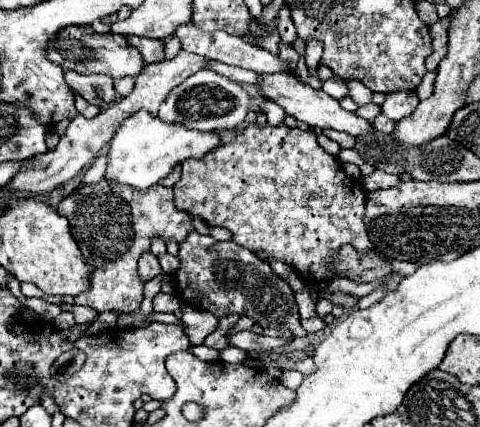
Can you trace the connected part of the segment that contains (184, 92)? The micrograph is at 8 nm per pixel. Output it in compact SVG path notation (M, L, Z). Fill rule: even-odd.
M201 69L165 97L159 107L159 119L165 123L181 123L197 131L229 131L247 119L249 109L251 95L241 87L239 81L229 79L213 69Z

